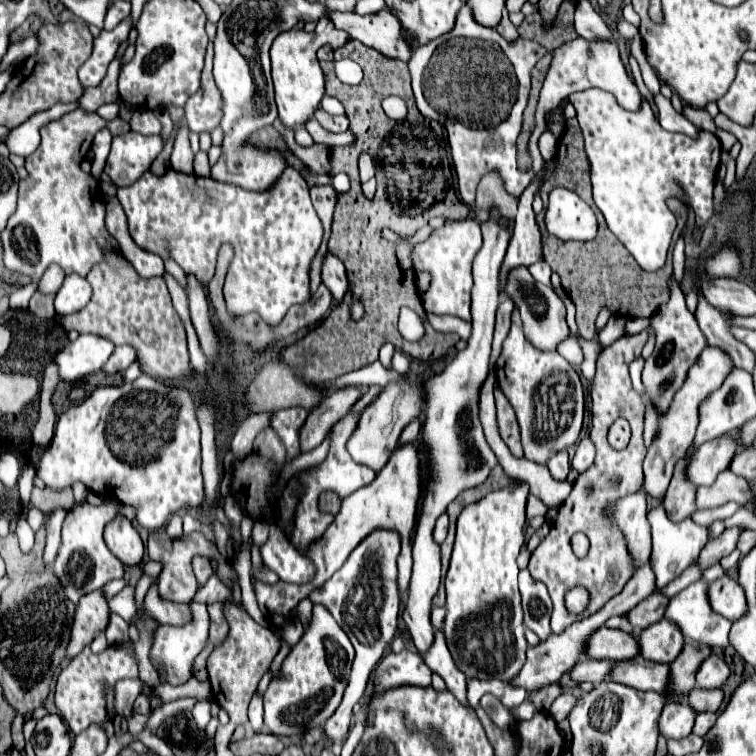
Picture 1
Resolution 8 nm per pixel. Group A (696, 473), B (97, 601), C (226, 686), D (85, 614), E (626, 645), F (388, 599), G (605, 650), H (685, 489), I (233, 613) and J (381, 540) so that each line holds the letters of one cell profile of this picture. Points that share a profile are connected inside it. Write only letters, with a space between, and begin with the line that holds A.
A
B D
C I
E G
F J
H

